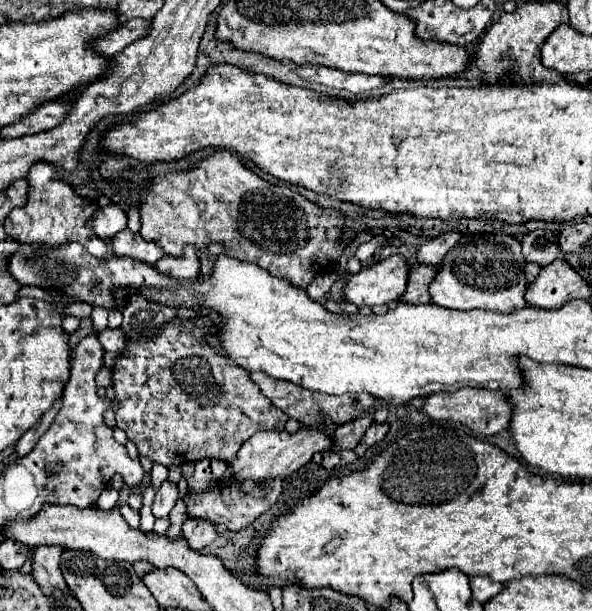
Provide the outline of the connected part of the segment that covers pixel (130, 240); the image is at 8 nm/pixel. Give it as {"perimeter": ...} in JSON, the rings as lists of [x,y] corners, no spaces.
{"perimeter":[[[125,230],[125,232],[119,232],[115,238],[113,238],[113,252],[119,254],[119,256],[133,256],[133,258],[139,258],[143,260],[145,252],[149,252],[151,248],[147,246],[145,250],[145,242],[139,240],[137,234]]]}

